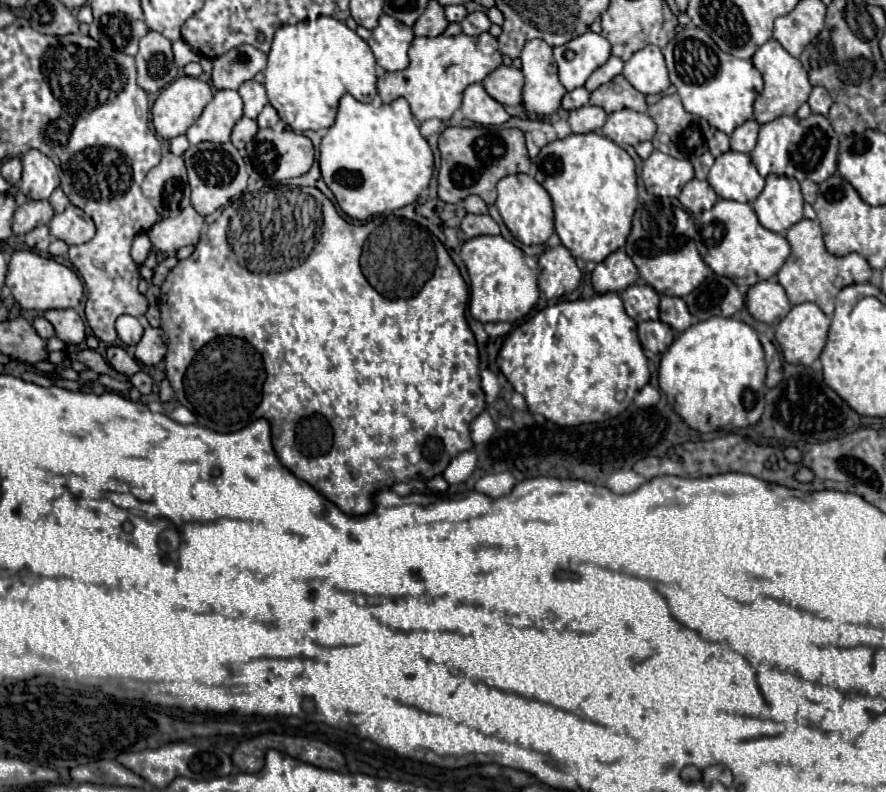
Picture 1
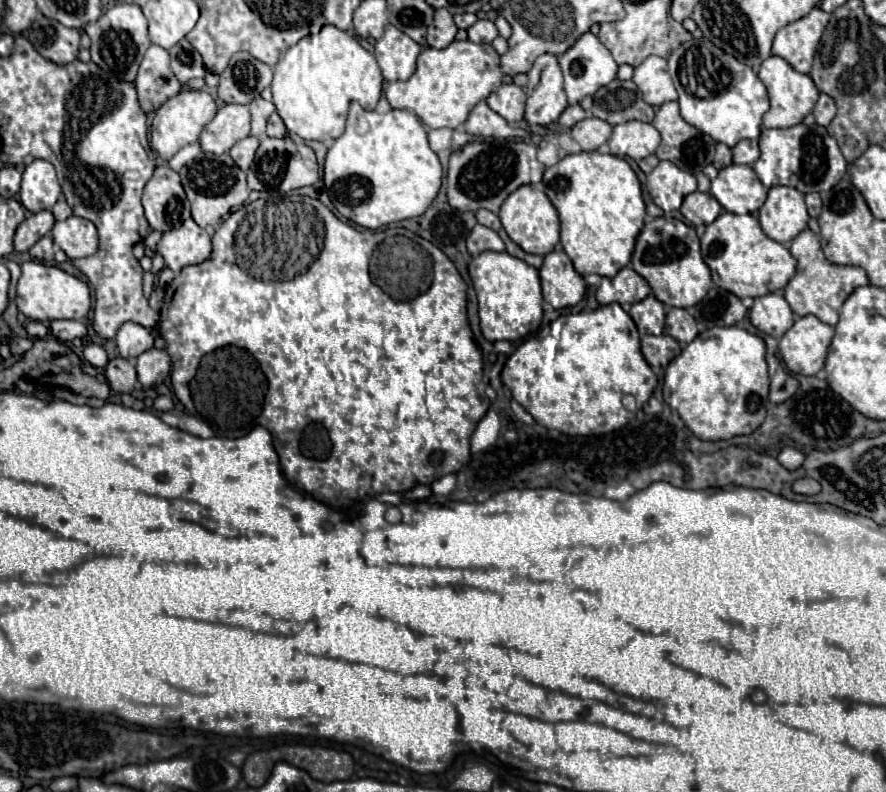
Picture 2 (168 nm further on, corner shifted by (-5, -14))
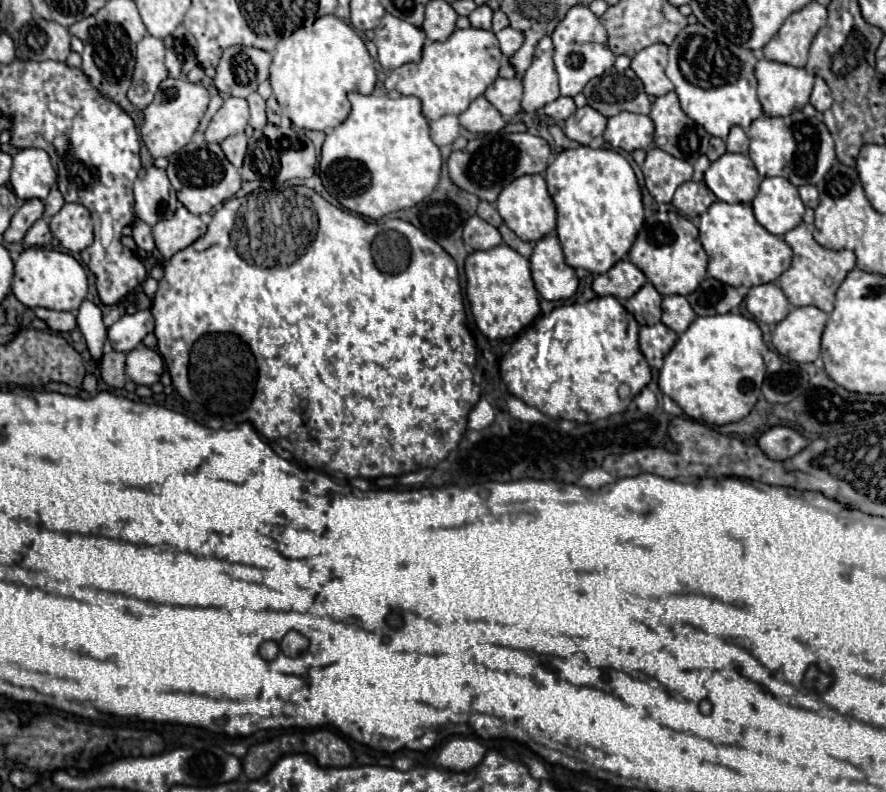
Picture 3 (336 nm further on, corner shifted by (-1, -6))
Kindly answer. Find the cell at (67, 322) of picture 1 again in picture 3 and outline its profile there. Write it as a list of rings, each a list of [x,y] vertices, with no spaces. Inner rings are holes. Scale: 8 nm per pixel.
[[[37,308],[35,310],[37,318],[41,318],[53,332],[67,334],[77,328],[77,318],[73,312],[57,312],[57,310],[47,310],[47,308]]]

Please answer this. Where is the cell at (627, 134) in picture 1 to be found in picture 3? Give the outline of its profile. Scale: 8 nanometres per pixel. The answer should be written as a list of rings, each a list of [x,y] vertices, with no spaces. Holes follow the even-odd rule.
[[[621,112],[609,118],[603,138],[613,148],[621,148],[627,152],[633,152],[637,148],[647,150],[653,144],[653,122],[643,114]]]

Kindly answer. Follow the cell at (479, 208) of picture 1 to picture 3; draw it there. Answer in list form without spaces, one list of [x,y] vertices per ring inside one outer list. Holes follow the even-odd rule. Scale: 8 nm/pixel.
[[[479,202],[477,216],[481,216],[485,222],[489,222],[489,224],[493,224],[493,226],[499,226],[499,224],[503,222],[501,216],[499,216],[499,212],[495,210],[495,206],[489,204],[489,202]]]

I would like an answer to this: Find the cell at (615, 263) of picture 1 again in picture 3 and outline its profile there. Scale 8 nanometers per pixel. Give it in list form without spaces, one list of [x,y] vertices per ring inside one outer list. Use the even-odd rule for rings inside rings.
[[[619,260],[609,272],[595,276],[593,290],[597,296],[631,298],[645,282],[647,278],[633,262]]]

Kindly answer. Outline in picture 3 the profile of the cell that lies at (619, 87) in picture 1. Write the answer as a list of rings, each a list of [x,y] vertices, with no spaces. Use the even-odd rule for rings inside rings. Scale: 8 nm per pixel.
[[[609,68],[603,76],[591,80],[585,86],[583,94],[587,96],[587,104],[607,118],[623,110],[635,114],[649,114],[651,108],[643,84],[631,68],[627,68],[625,72]]]

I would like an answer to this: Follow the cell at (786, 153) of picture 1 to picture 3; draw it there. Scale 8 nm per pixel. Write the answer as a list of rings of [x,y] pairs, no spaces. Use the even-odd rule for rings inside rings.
[[[793,112],[785,118],[757,118],[749,128],[749,158],[753,160],[761,178],[783,176],[795,186],[817,184],[829,168],[835,164],[835,144],[827,126],[819,118],[807,118],[801,112]]]

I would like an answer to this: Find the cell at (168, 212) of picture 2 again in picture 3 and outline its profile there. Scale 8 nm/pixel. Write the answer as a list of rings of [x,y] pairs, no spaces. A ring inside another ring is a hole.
[[[157,166],[141,170],[135,180],[135,214],[149,226],[155,226],[161,220],[167,220],[177,210],[177,192],[169,184],[167,172]]]

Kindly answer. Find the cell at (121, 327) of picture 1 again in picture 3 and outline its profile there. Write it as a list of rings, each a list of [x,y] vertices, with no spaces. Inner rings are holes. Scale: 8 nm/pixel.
[[[137,310],[135,314],[123,314],[109,328],[111,346],[119,352],[131,352],[143,342],[143,338],[149,332],[153,332],[153,326],[155,326],[155,320],[149,310]]]

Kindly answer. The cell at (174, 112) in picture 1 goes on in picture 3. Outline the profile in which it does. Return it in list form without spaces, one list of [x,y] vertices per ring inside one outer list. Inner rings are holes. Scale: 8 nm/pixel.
[[[167,78],[159,84],[155,100],[143,110],[143,124],[141,124],[141,138],[151,152],[153,158],[171,156],[181,150],[195,134],[199,120],[203,118],[209,104],[209,92],[201,84],[193,84],[187,80]]]

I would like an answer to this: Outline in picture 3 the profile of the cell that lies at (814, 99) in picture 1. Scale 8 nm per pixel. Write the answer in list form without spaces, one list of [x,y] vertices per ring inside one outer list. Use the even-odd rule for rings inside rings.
[[[815,78],[815,86],[813,86],[813,92],[811,92],[811,104],[815,106],[819,116],[833,104],[833,96],[829,92],[829,86],[821,78]]]

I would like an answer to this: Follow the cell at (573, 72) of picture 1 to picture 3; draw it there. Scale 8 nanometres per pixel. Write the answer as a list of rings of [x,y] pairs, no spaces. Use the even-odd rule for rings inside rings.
[[[587,6],[571,8],[565,20],[555,28],[551,38],[555,46],[555,68],[559,74],[561,96],[577,96],[579,92],[583,92],[585,84],[591,78],[601,76],[615,64],[615,54],[607,46],[605,28]]]

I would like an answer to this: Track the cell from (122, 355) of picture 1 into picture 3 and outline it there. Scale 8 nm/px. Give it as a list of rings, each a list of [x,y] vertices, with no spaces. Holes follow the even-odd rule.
[[[111,352],[103,354],[101,358],[101,378],[111,388],[123,388],[125,386],[125,360],[127,356],[123,352]]]

